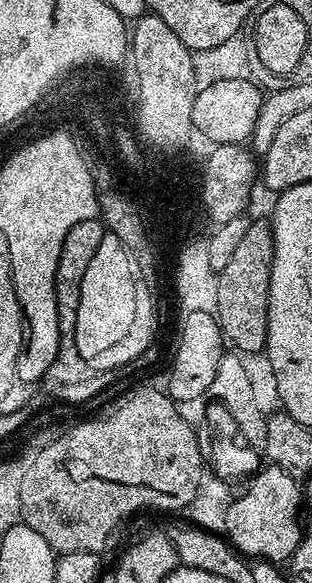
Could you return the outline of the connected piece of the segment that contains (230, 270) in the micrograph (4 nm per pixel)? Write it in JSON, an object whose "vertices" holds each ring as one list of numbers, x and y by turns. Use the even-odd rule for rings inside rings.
{"vertices":[[258,221,241,238,228,265,217,272,216,318,222,338,235,352,261,352,268,333,268,305,270,304,270,274,274,256,274,233,269,222]]}

